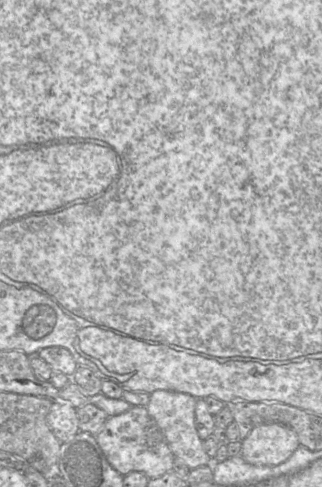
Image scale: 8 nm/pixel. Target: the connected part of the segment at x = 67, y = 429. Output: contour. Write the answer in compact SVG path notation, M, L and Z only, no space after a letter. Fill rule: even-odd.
M60 400L53 401L47 423L62 444L71 440L80 431L76 408Z

